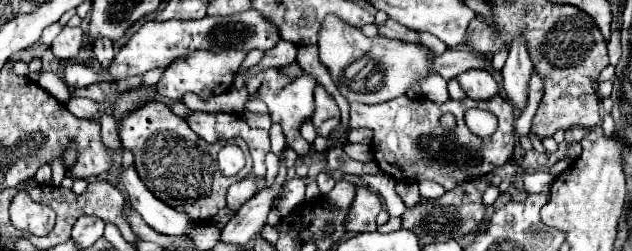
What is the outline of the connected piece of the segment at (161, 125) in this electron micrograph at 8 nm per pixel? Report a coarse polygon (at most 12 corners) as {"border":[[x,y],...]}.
{"border":[[165,103],[121,121],[147,189],[195,223],[227,205],[219,143],[205,143]]}

